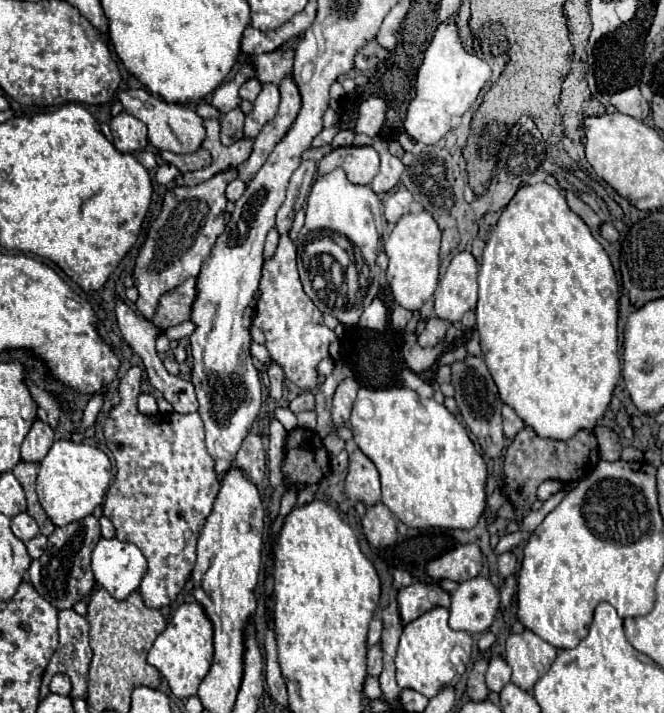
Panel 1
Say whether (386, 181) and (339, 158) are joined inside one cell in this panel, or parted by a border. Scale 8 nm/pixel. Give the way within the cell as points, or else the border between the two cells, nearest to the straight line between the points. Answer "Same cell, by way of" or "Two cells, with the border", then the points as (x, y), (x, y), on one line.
Two cells, with the border (370, 185), (373, 178), (379, 173), (380, 168), (379, 153), (372, 145)

